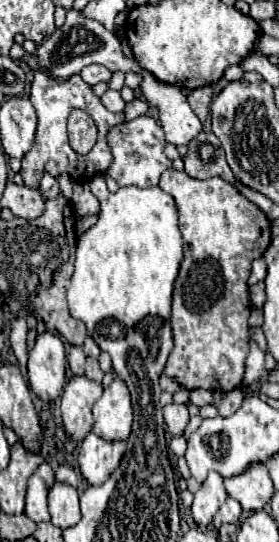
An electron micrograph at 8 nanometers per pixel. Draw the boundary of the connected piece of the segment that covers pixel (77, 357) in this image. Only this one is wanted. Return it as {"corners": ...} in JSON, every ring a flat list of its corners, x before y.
{"corners":[[71,346,69,350,69,368,73,374,83,374,83,364,85,364,85,354,81,346]]}

